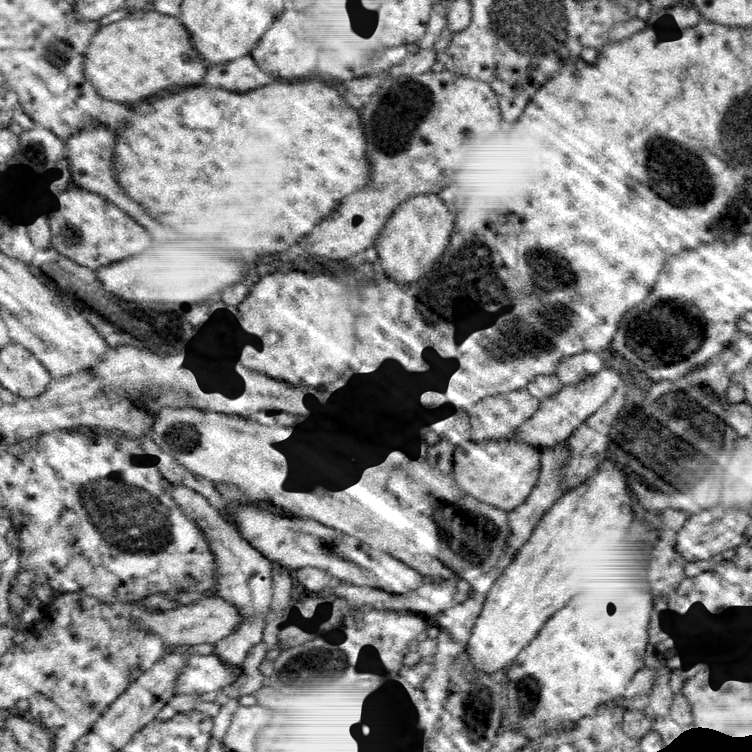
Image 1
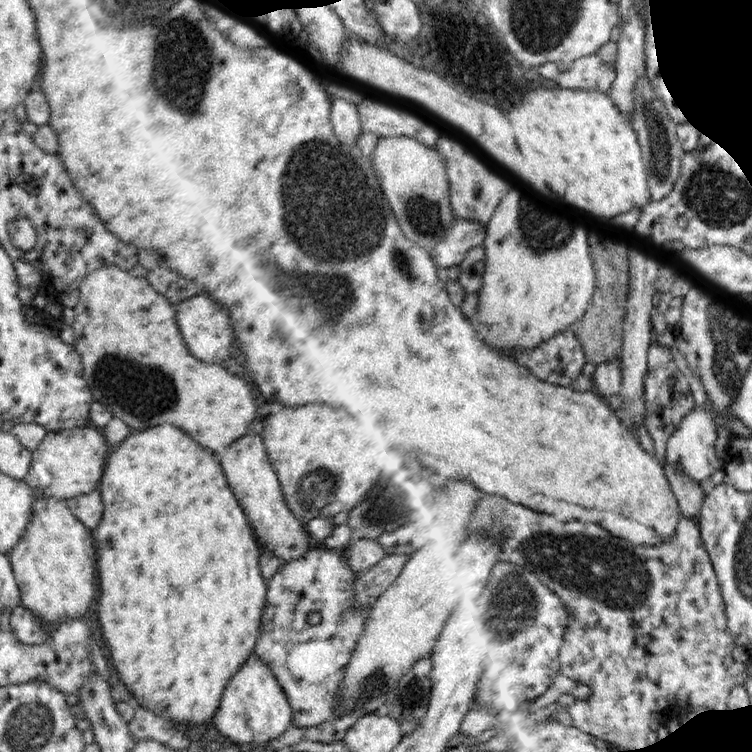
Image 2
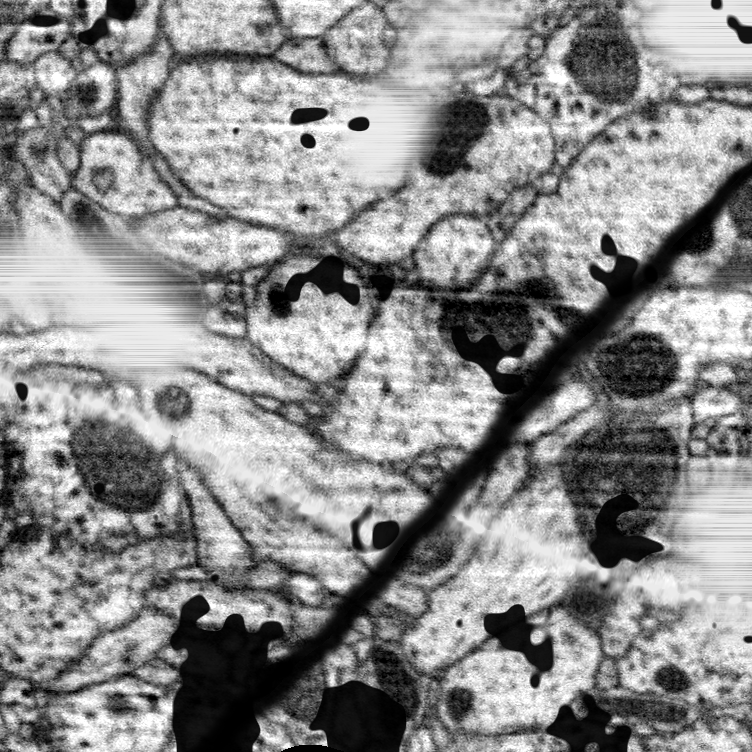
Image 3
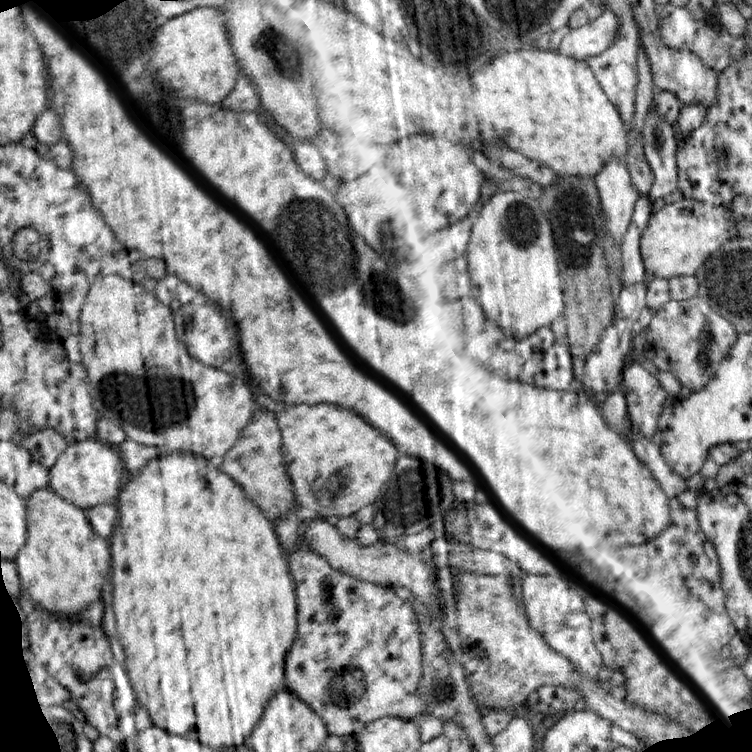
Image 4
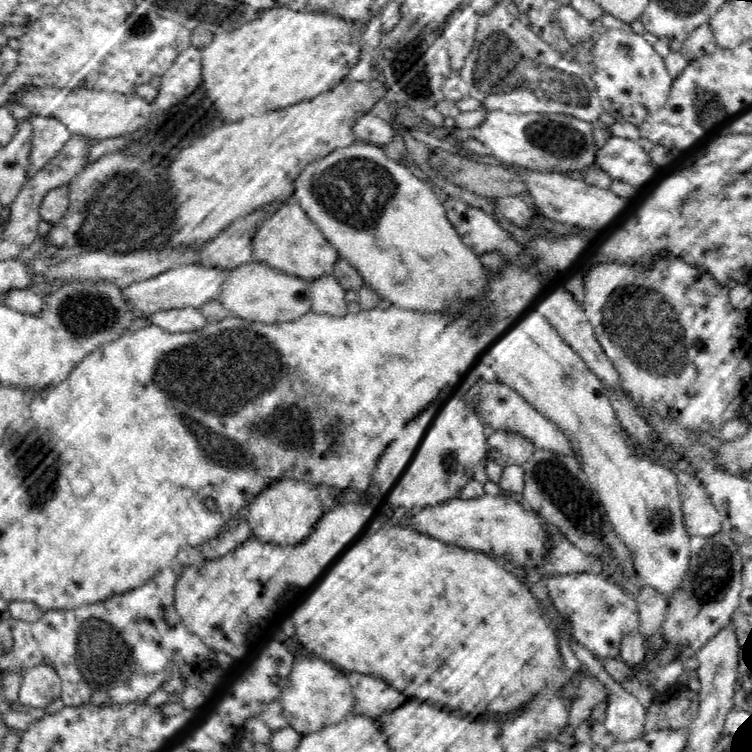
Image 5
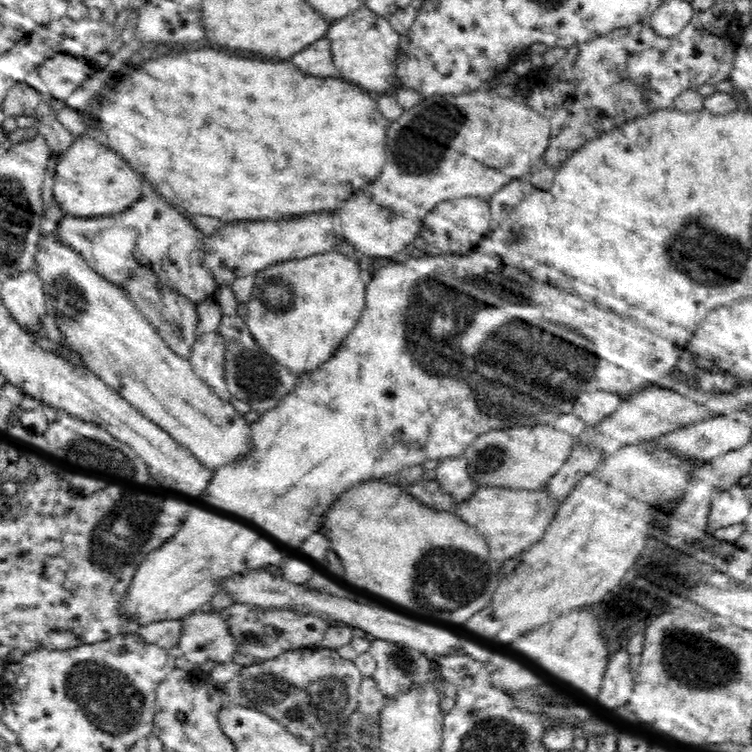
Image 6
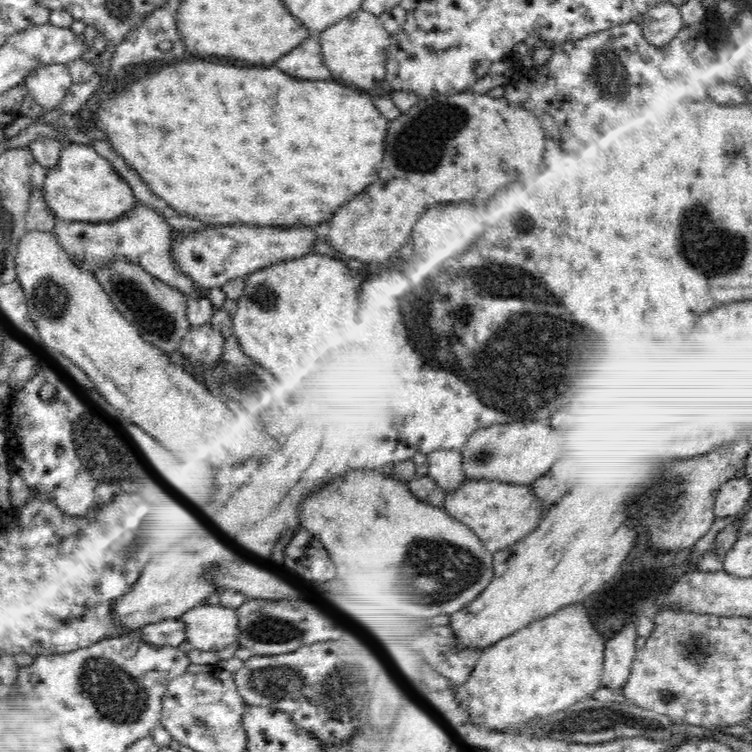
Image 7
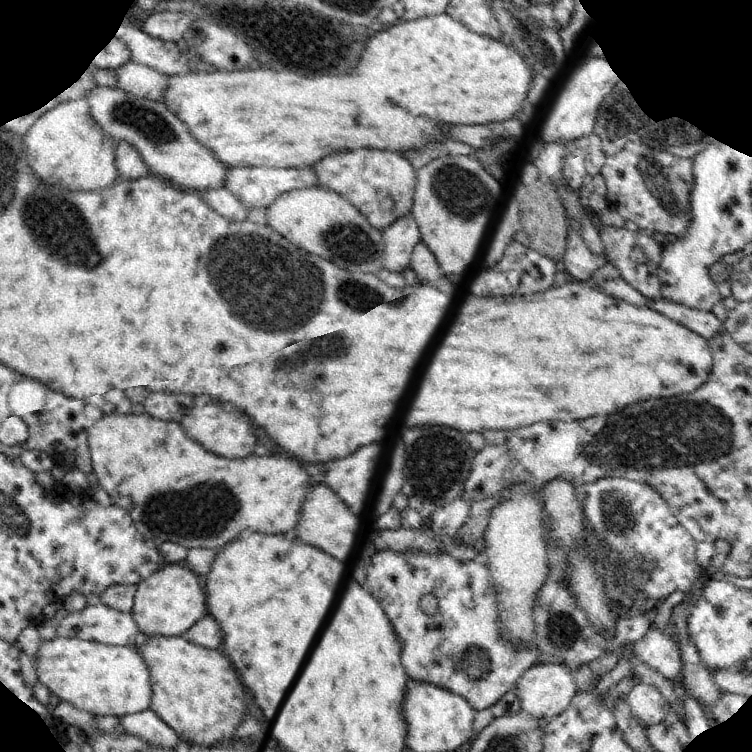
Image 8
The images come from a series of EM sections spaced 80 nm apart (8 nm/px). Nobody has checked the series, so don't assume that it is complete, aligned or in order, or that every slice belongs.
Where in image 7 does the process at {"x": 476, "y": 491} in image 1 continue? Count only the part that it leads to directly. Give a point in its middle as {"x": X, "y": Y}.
{"x": 503, "y": 514}

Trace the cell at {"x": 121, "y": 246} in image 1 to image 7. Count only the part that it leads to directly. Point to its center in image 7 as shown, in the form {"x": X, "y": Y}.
{"x": 82, "y": 187}

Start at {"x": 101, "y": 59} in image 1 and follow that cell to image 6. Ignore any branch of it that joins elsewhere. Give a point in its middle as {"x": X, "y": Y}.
{"x": 266, "y": 14}

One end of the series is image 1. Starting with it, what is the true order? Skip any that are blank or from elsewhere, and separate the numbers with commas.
1, 3, 5, 7, 6, 2, 8, 4

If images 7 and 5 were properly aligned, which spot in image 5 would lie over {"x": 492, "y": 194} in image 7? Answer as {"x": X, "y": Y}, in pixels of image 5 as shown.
{"x": 233, "y": 552}

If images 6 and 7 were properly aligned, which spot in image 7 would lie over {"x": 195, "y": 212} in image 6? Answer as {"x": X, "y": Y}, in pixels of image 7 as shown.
{"x": 183, "y": 217}

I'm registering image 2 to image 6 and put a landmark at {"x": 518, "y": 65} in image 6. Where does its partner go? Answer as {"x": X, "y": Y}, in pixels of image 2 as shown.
{"x": 42, "y": 313}

